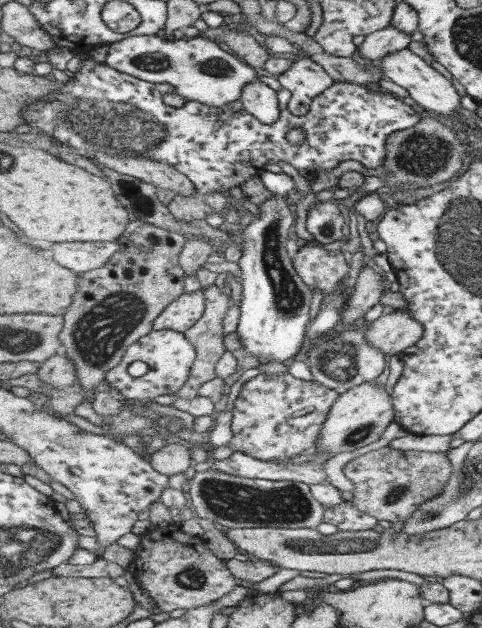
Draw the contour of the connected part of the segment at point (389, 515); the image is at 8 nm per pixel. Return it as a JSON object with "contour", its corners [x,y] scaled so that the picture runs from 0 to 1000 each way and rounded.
{"contour":[[[803,710],[730,731],[712,744],[712,752],[734,771],[734,793],[722,801],[784,828],[815,833],[815,844],[832,846],[836,833],[876,803],[923,782],[942,755],[942,740],[929,718],[867,720]]]}

